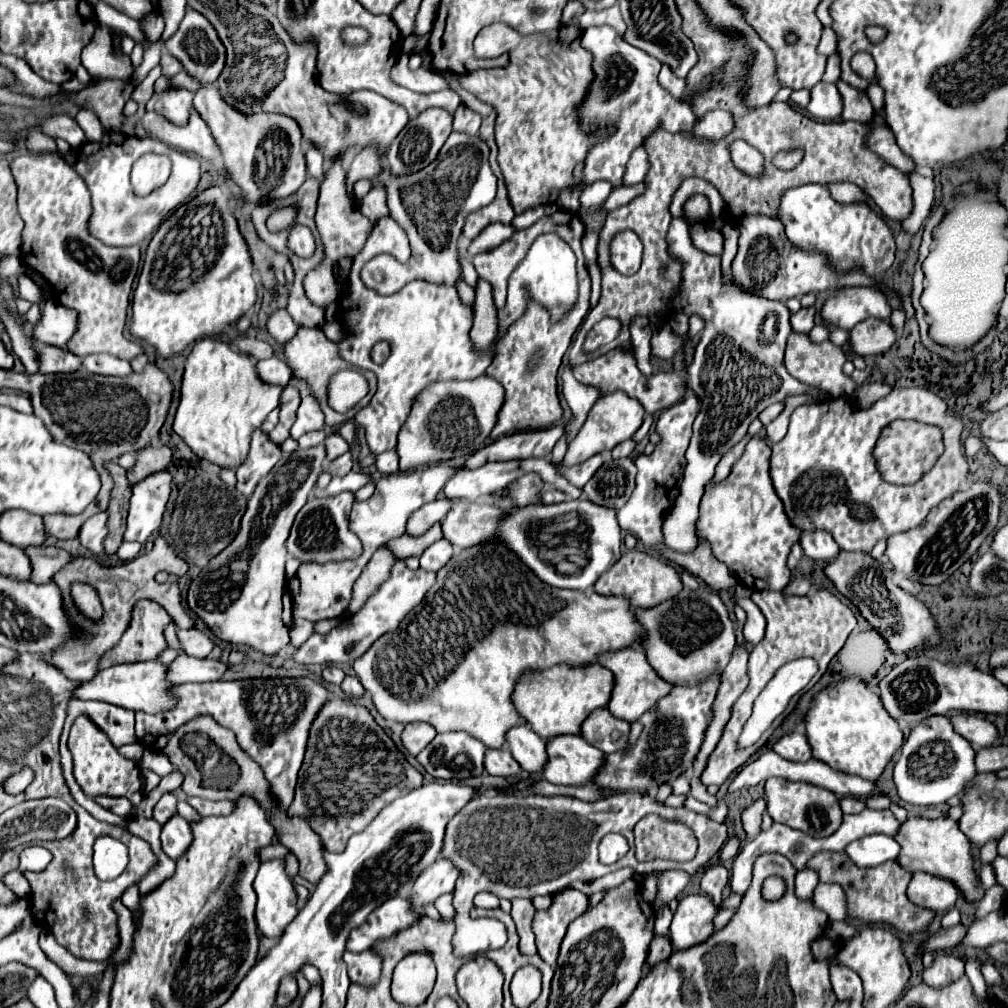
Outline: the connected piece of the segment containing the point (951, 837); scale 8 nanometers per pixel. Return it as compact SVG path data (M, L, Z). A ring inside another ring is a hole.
M907 816L905 822L901 822L897 834L893 836L897 844L901 846L901 852L897 856L897 862L907 868L909 872L929 872L937 876L945 876L957 884L961 894L967 900L977 902L983 896L983 890L979 888L979 882L973 872L973 856L971 846L965 834L959 830L959 824L951 818L921 818L921 816Z

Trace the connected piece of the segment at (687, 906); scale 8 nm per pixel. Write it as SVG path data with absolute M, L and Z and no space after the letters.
M703 894L685 896L673 914L669 930L671 944L677 950L685 950L693 944L705 942L715 932L713 920L719 914L719 910L721 906L717 906L711 898Z

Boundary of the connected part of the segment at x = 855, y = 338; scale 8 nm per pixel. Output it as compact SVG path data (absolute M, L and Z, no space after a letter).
M863 320L849 330L849 350L857 356L877 356L895 342L895 330L885 320Z

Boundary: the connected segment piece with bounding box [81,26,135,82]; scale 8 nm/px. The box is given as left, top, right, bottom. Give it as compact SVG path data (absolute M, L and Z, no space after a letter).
M99 26L93 40L83 48L81 64L93 76L93 80L131 80L135 68L131 58L123 52L117 52L109 28Z

